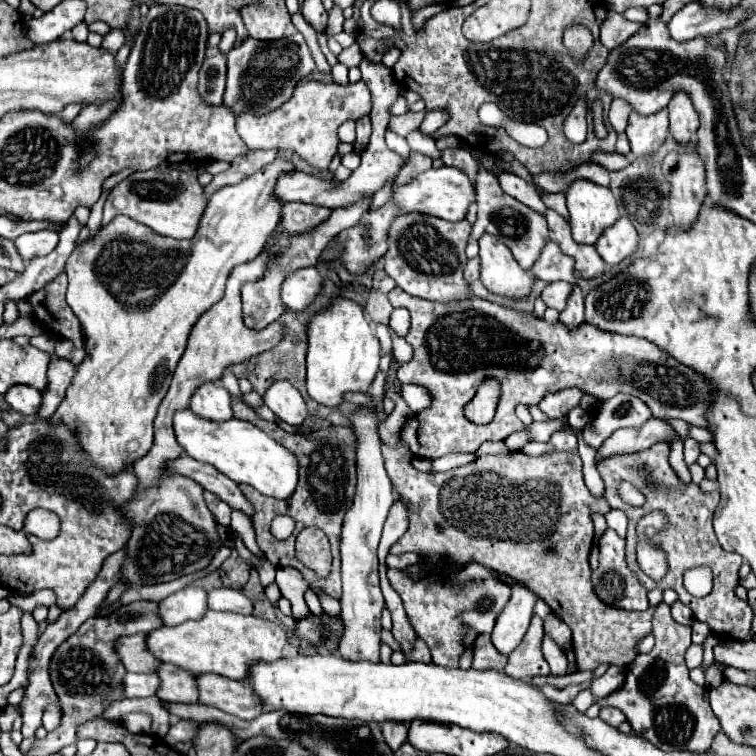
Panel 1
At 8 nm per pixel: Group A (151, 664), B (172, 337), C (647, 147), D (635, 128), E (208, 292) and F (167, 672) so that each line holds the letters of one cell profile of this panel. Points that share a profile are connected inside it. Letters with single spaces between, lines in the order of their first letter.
A
B E
C D
F

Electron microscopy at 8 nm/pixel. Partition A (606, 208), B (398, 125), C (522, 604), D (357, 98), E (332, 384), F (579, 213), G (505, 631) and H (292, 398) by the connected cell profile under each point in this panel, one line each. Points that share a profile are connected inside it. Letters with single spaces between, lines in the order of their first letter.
A F
B
C G
D
E
H

